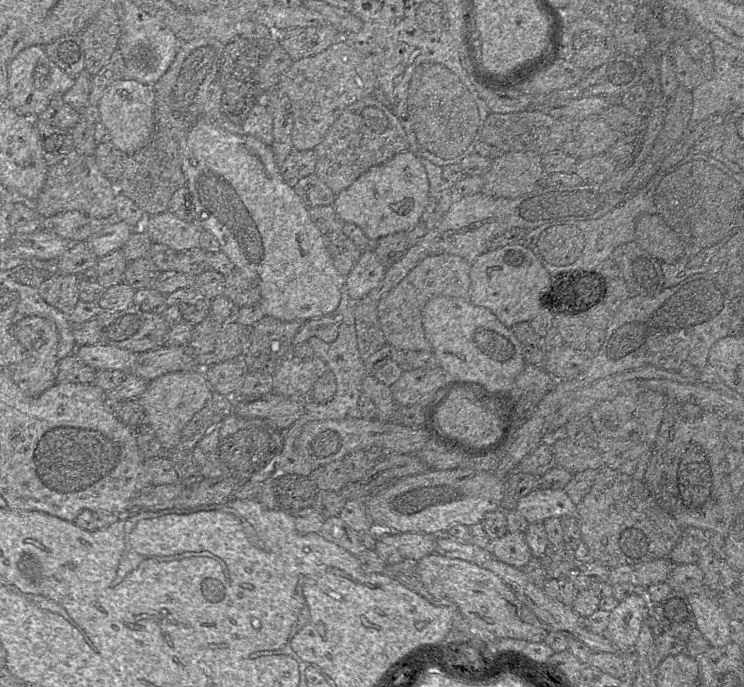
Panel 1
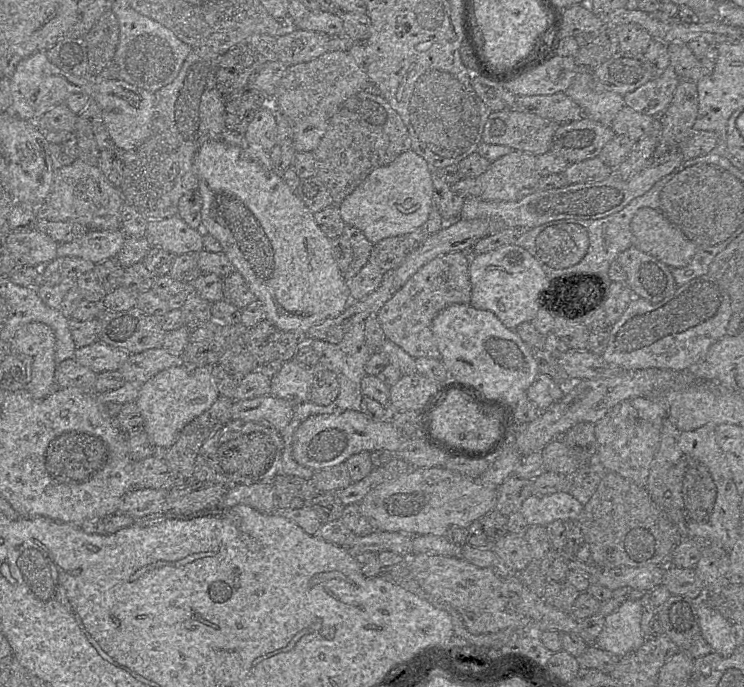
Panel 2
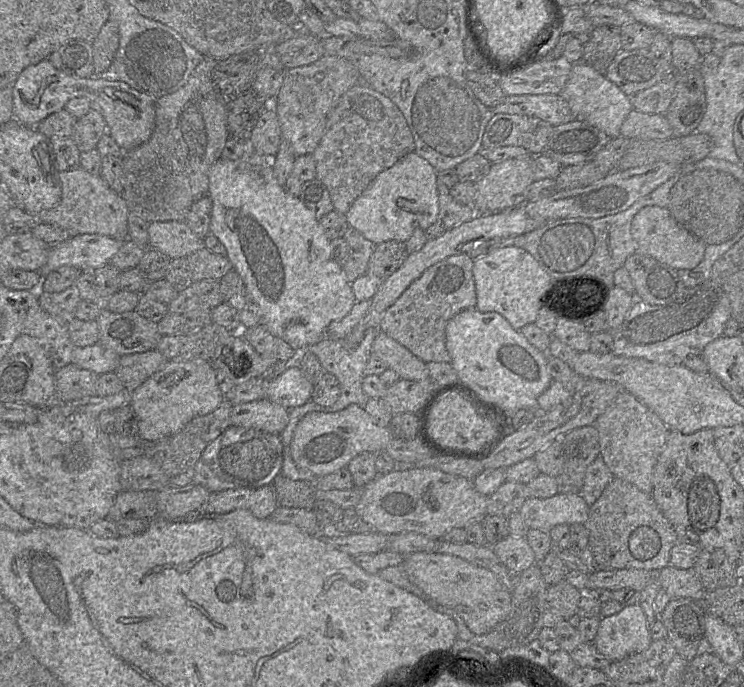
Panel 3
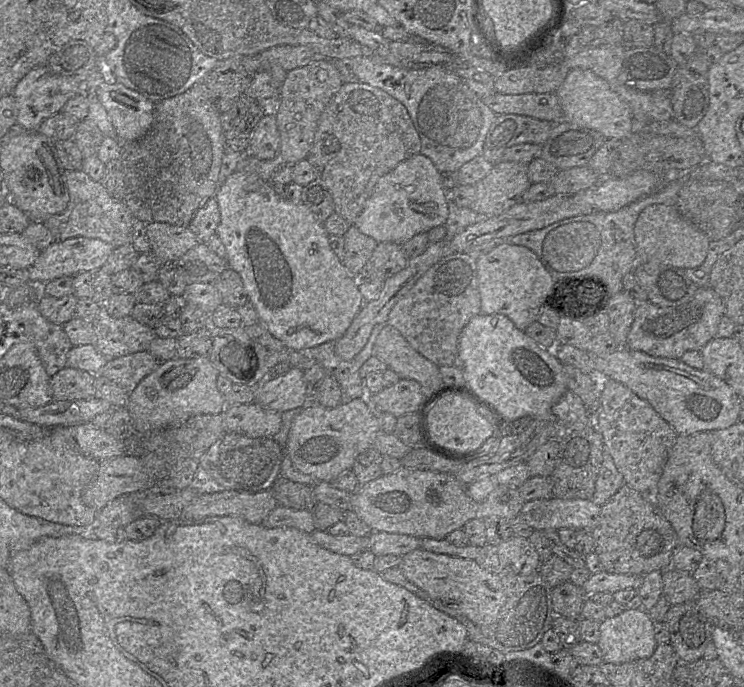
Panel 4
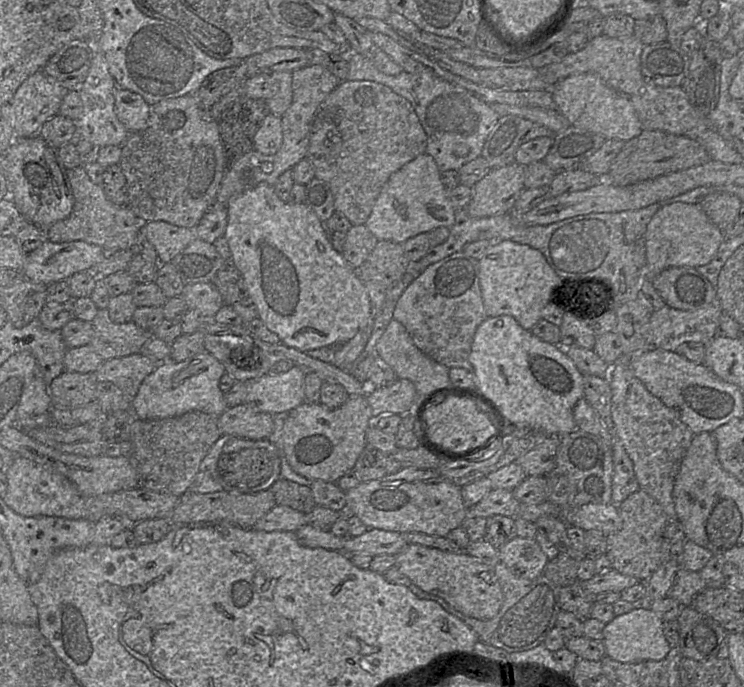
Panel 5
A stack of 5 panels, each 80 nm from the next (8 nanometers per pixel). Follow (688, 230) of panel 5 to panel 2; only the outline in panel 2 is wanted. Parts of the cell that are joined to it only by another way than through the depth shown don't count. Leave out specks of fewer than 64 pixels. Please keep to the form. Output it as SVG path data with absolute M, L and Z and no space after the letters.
M640 208L631 220L630 231L633 246L670 268L687 266L697 249L659 209Z

